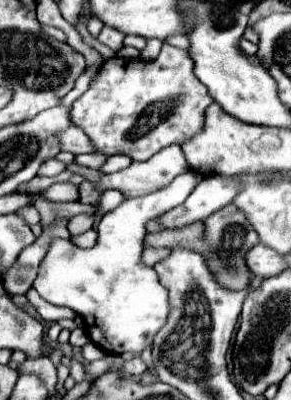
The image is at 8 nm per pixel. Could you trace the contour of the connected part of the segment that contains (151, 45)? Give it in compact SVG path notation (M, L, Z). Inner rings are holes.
M148 39L147 46L141 51L140 58L144 60L155 59L163 46L163 42L159 39Z

